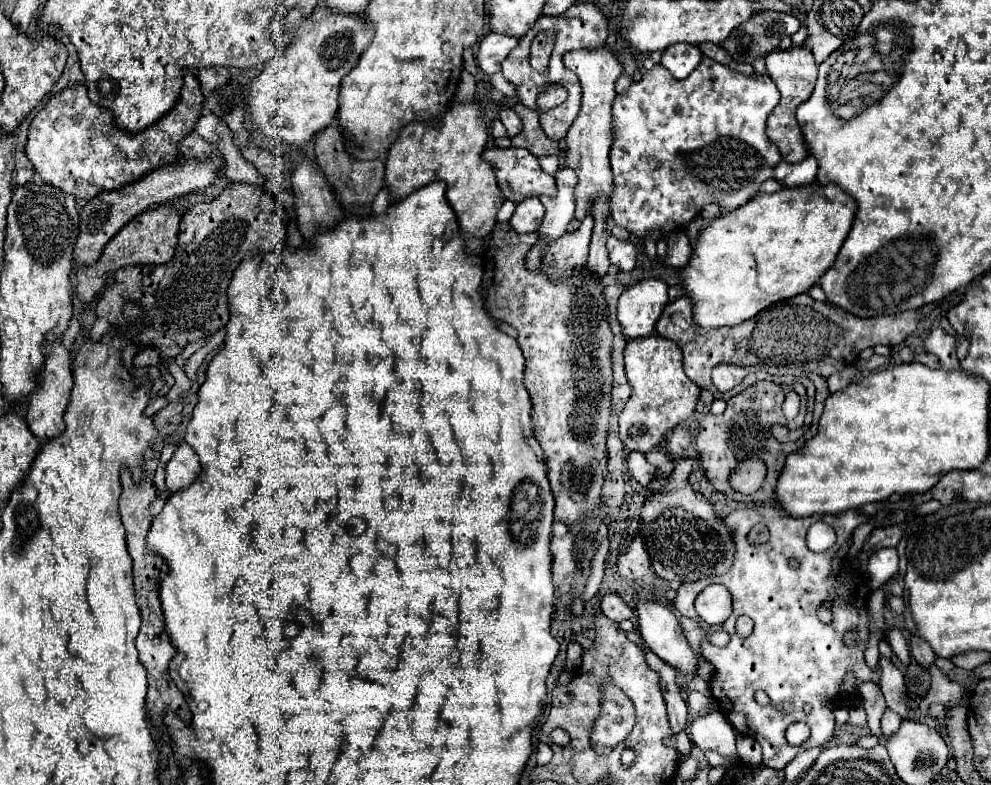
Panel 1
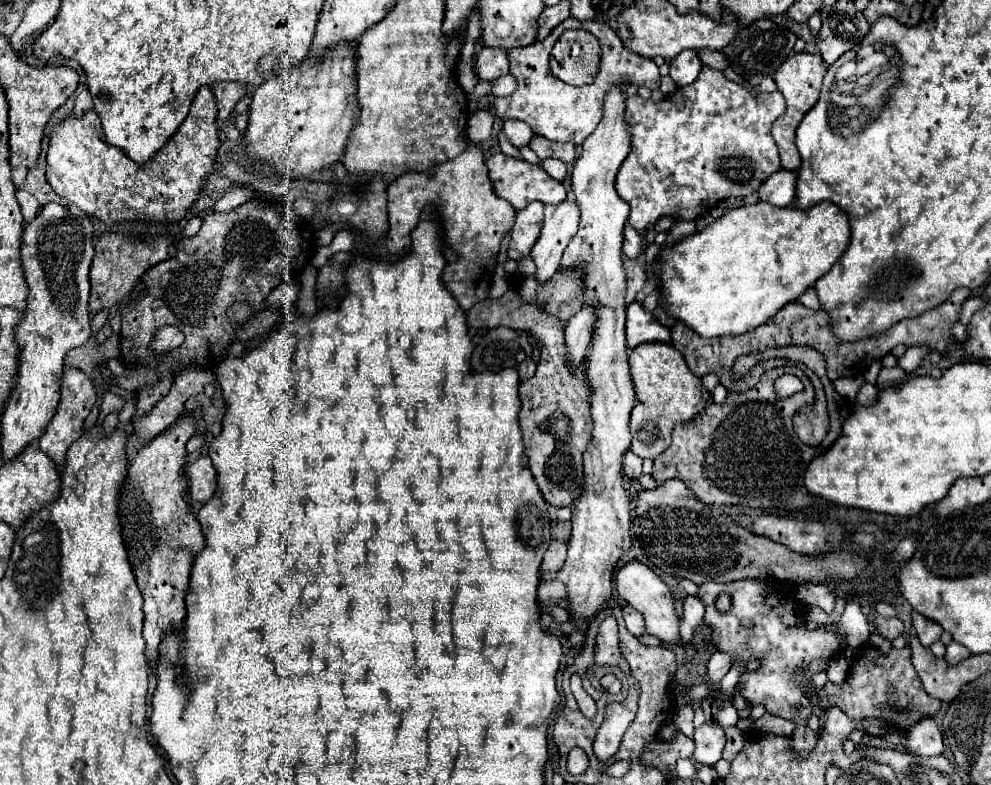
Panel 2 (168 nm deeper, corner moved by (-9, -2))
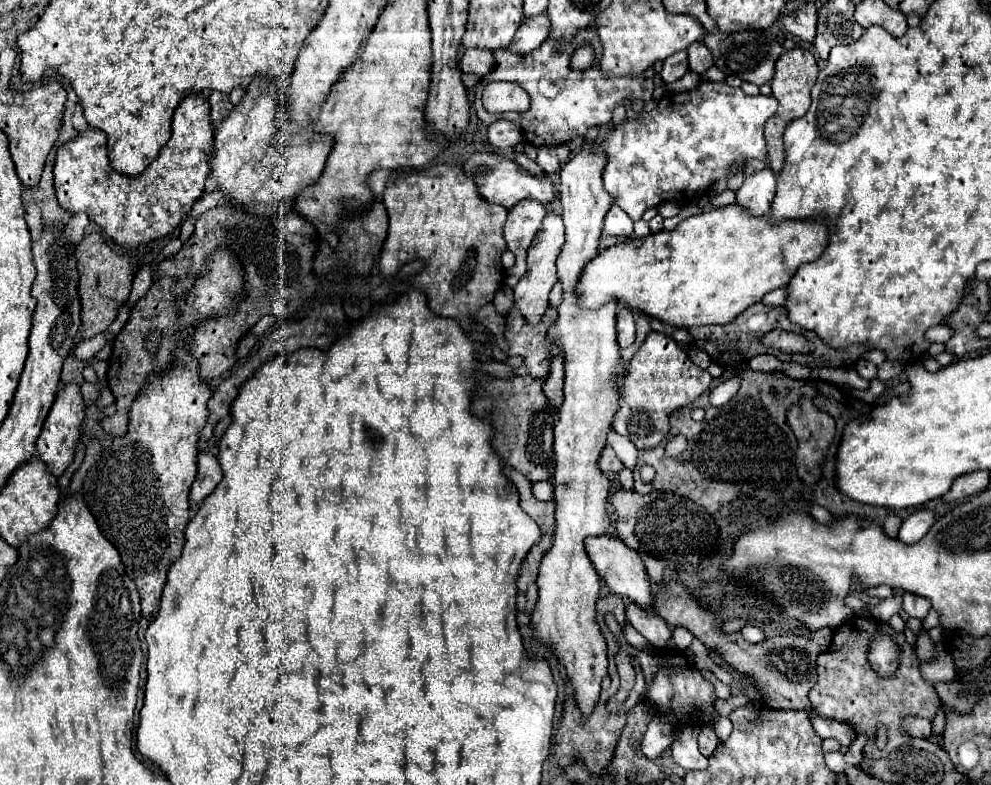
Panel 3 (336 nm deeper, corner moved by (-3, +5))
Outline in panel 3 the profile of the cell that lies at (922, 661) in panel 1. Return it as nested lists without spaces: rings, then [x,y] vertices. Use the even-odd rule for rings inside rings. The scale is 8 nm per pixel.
[[[909,592],[903,594],[903,610],[907,612],[907,616],[911,618],[919,618],[919,620],[925,620],[925,616],[929,614],[931,610],[931,604],[929,600],[921,598],[921,596],[913,596]]]

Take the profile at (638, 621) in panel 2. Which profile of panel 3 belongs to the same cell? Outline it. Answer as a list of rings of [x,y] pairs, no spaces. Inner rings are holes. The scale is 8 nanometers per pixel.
[[[627,602],[627,604],[625,604],[625,618],[627,618],[627,622],[629,622],[639,634],[643,634],[653,646],[663,648],[665,642],[667,642],[669,636],[671,636],[669,624],[667,624],[661,616],[651,614],[651,612],[643,610],[641,606],[637,606],[637,604],[633,604],[633,602]]]

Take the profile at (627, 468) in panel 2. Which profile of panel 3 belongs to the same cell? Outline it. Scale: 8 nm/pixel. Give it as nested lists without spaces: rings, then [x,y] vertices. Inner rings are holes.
[[[605,448],[601,460],[599,460],[599,468],[607,474],[607,472],[619,472],[623,468],[623,462],[617,458],[617,454],[613,452],[613,448]]]

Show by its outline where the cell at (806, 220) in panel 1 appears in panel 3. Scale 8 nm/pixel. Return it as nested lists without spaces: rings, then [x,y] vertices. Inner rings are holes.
[[[729,204],[691,216],[671,232],[661,230],[657,234],[649,234],[645,240],[627,240],[603,250],[585,266],[577,284],[577,292],[583,308],[599,308],[613,296],[615,300],[625,302],[629,308],[659,318],[669,326],[725,326],[733,322],[735,316],[739,316],[743,310],[761,302],[763,296],[771,290],[785,288],[801,264],[813,262],[823,254],[827,242],[829,228],[819,218],[783,220],[775,224],[765,216],[747,212],[739,204]]]

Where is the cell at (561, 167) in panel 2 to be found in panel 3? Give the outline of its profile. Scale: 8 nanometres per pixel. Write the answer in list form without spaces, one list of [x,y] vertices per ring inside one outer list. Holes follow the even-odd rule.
[[[541,146],[537,152],[537,164],[545,174],[555,174],[559,170],[557,152],[553,146]]]

